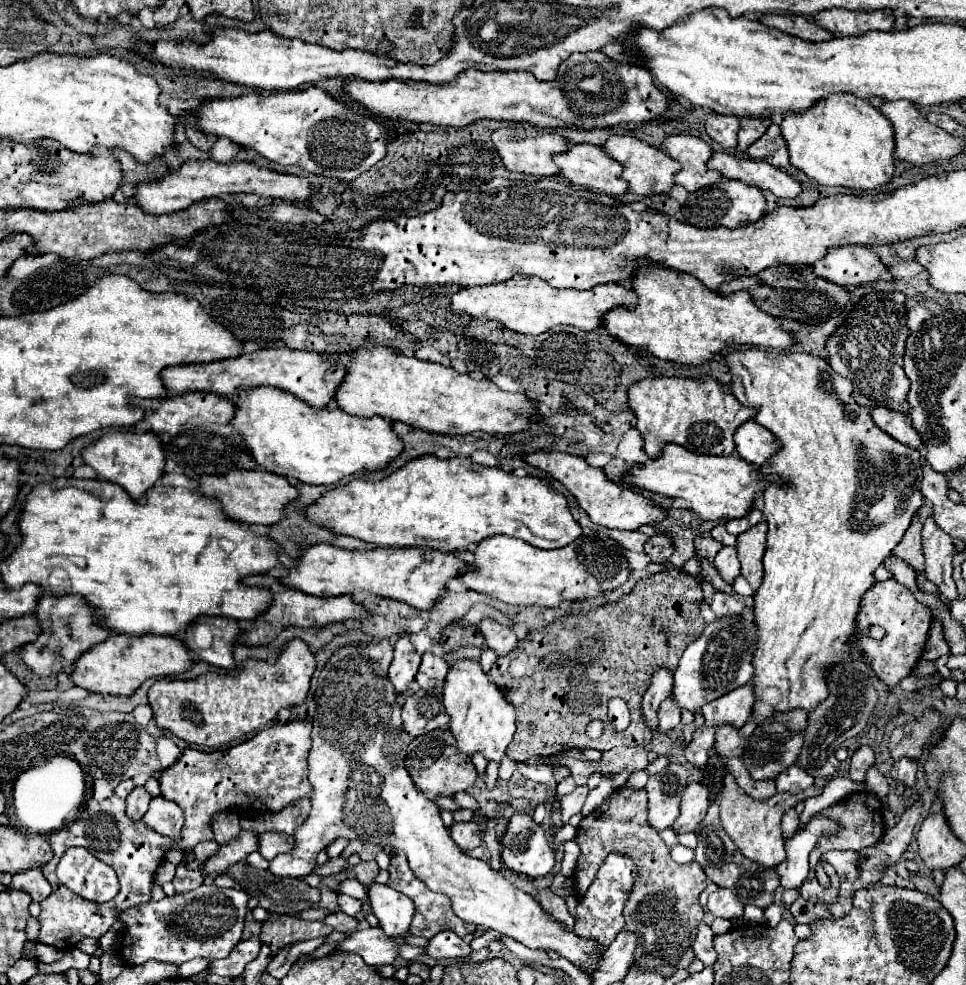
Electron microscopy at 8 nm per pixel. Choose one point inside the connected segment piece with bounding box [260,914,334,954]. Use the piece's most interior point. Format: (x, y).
(276, 933)

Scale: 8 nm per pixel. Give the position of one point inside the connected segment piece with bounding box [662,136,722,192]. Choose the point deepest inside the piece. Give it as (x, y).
(692, 153)

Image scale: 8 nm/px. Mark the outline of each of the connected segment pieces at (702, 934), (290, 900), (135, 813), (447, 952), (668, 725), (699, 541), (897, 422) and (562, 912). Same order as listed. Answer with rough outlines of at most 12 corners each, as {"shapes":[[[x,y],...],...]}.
{"shapes":[[[702,922],[694,942],[694,954],[712,966],[716,962],[714,932]],[[244,862],[226,872],[268,912],[298,914],[320,902],[302,878]],[[140,786],[126,798],[126,814],[140,820],[152,796]],[[436,934],[426,948],[432,958],[464,958],[470,952],[458,934]],[[668,696],[658,708],[660,732],[680,724],[680,708]],[[710,532],[696,538],[698,556],[712,558],[722,548],[718,540]],[[884,406],[870,410],[874,424],[898,442],[920,448],[908,414]],[[548,888],[538,890],[538,902],[568,928],[574,928],[574,918],[566,902]]]}

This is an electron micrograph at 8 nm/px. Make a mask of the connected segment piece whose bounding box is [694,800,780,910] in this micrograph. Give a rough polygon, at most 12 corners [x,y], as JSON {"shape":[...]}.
{"shape":[[710,802],[696,828],[694,860],[742,904],[766,910],[780,886],[776,870],[748,862]]}

